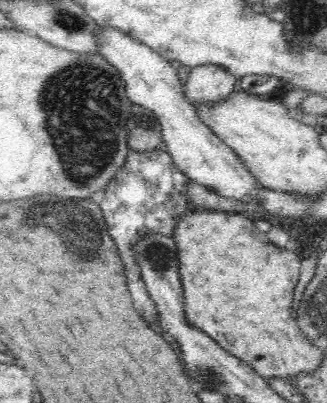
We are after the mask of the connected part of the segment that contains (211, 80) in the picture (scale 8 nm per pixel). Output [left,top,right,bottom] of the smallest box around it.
[183,64,236,109]

